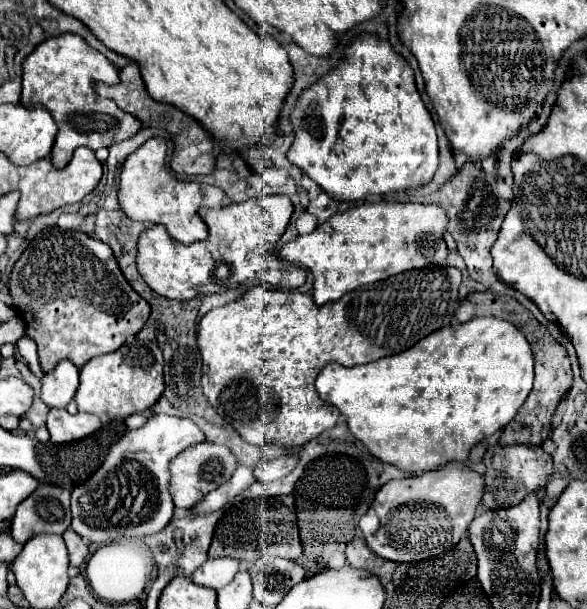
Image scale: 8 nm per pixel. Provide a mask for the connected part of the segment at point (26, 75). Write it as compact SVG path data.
M72 33L46 39L24 59L20 103L24 107L44 105L52 113L58 125L56 141L52 147L52 165L56 169L68 165L76 147L84 145L92 151L100 147L110 147L132 137L142 127L136 117L118 109L116 103L100 99L96 95L94 85L100 81L109 86L118 84L119 70L112 67L112 63L108 63L104 55L92 51L92 47L88 47L82 37Z

